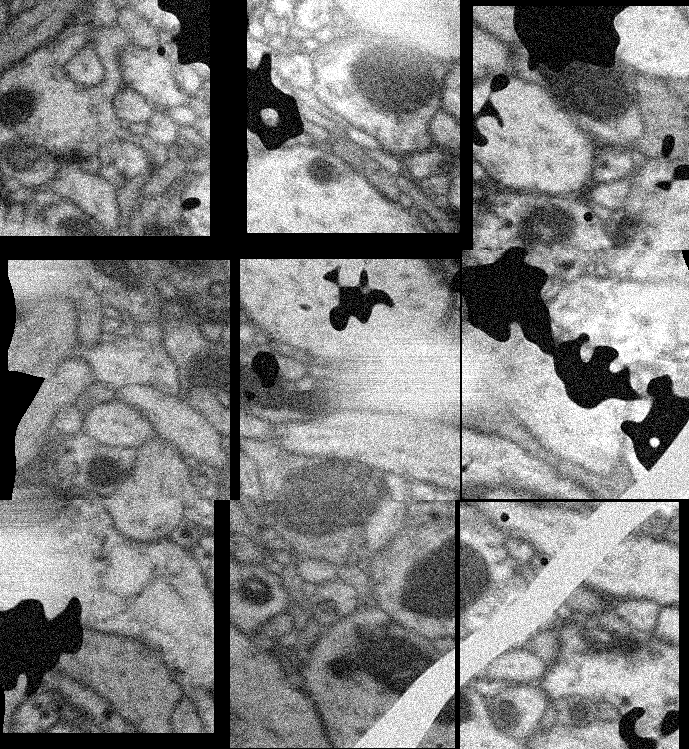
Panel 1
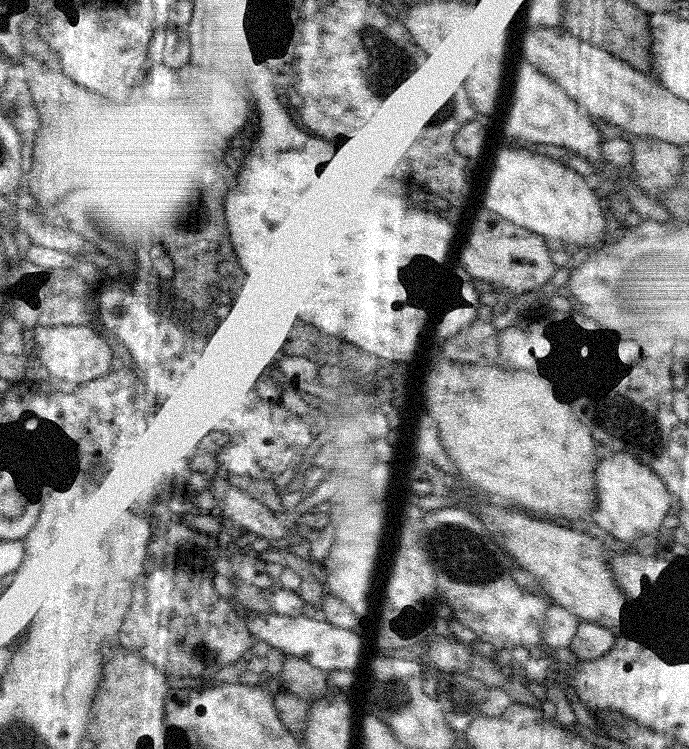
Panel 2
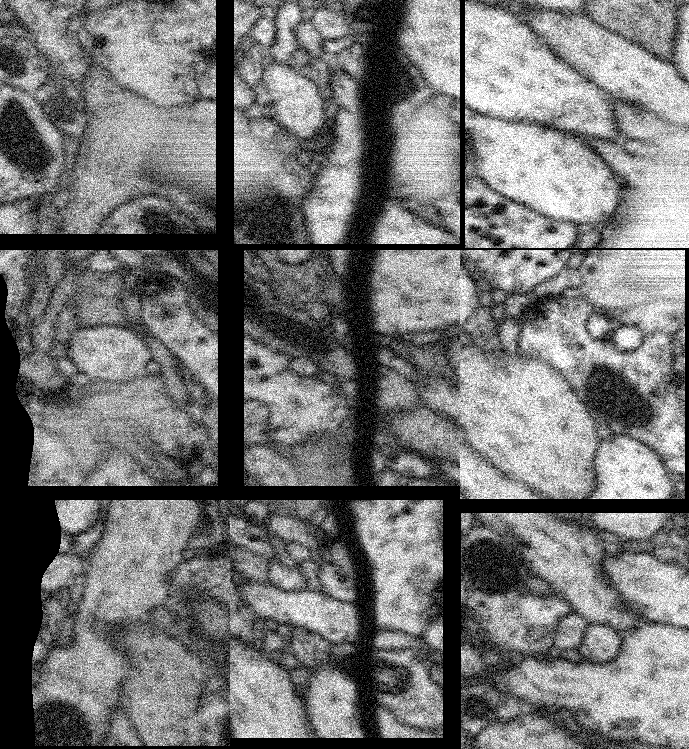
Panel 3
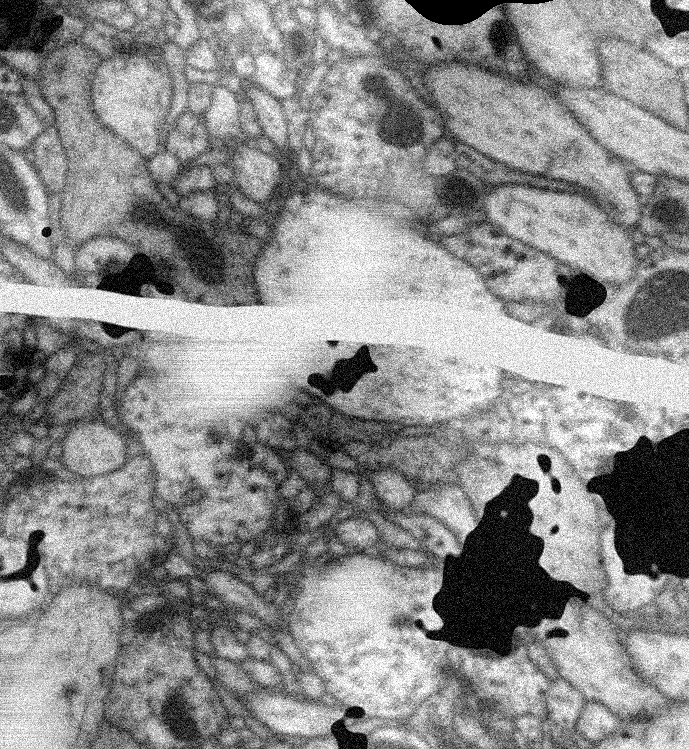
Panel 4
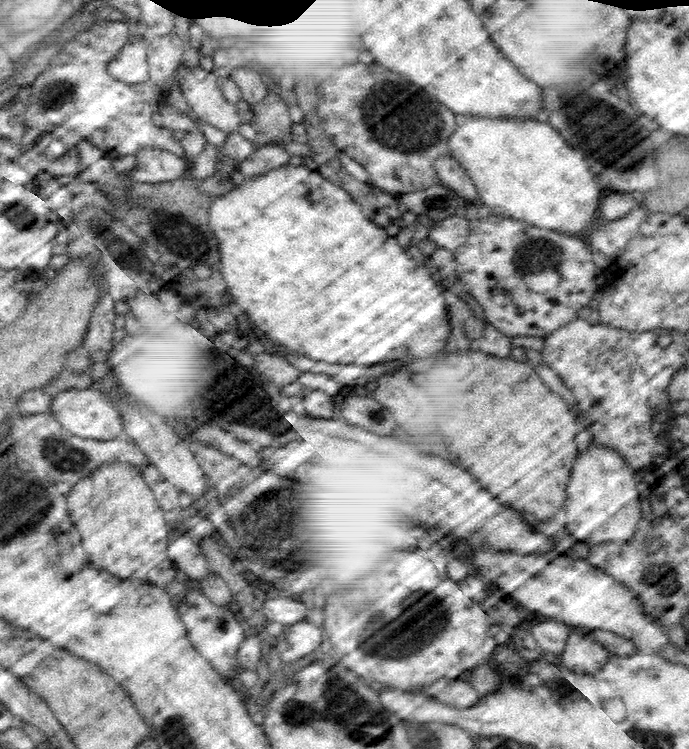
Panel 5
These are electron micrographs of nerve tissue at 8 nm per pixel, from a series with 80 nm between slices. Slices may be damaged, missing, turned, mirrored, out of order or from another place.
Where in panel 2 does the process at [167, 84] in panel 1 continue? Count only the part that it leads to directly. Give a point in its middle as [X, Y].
[229, 111]

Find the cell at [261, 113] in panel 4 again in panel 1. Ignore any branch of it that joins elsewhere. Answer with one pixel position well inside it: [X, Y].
[310, 265]

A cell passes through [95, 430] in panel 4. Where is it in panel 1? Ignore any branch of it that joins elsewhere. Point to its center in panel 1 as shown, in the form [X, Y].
[114, 423]

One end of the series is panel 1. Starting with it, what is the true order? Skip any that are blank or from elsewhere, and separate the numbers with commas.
1, 5, 3, 2, 4

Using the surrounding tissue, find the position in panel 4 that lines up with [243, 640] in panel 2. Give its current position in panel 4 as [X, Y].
[217, 708]

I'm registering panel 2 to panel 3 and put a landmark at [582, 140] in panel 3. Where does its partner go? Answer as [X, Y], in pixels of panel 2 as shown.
[553, 144]

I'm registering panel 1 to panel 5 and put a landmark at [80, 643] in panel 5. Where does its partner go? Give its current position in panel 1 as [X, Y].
[118, 624]

